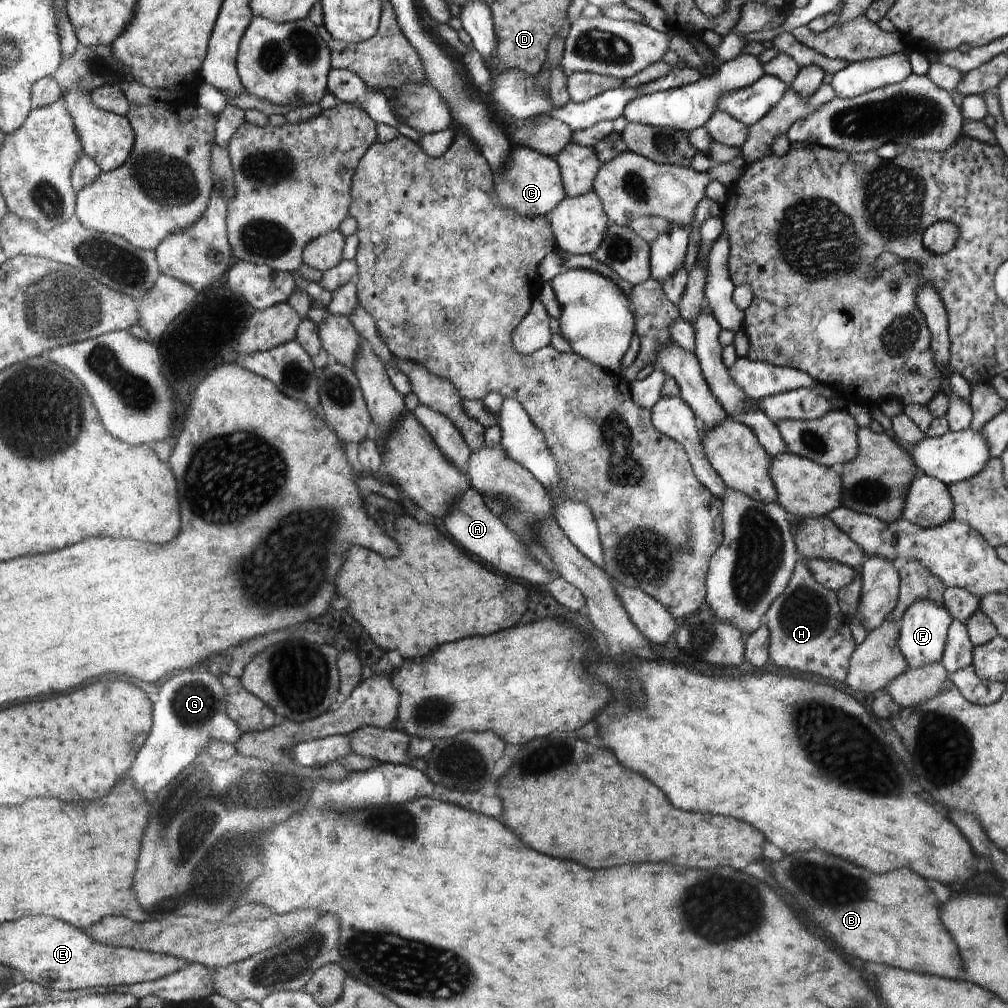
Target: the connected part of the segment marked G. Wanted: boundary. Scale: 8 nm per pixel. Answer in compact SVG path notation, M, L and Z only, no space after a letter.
M186 670L160 686L156 700L156 726L152 726L152 738L148 738L148 746L140 750L140 758L136 758L130 778L140 792L155 796L193 765L199 754L208 748L209 742L219 740L234 745L242 736L240 728L226 714L226 698L220 678L214 678L208 672Z

